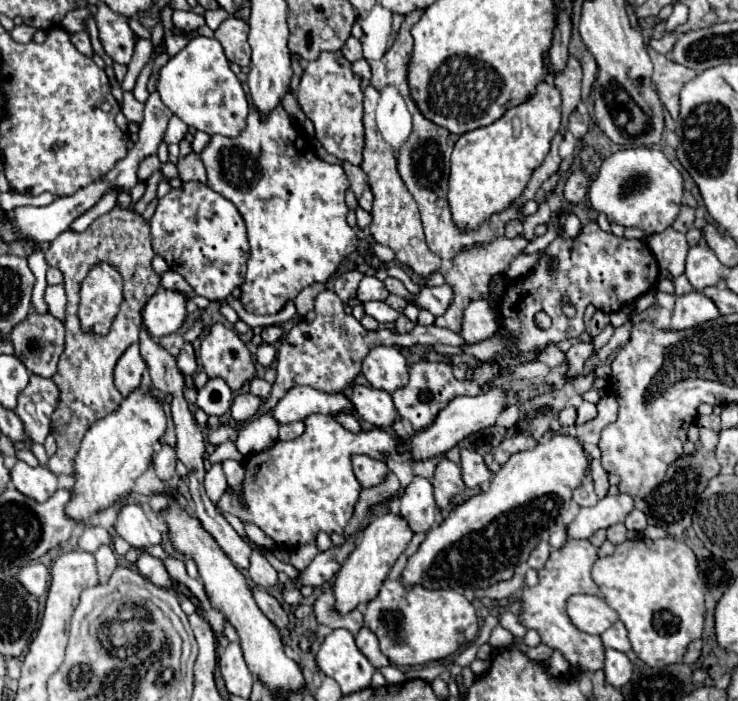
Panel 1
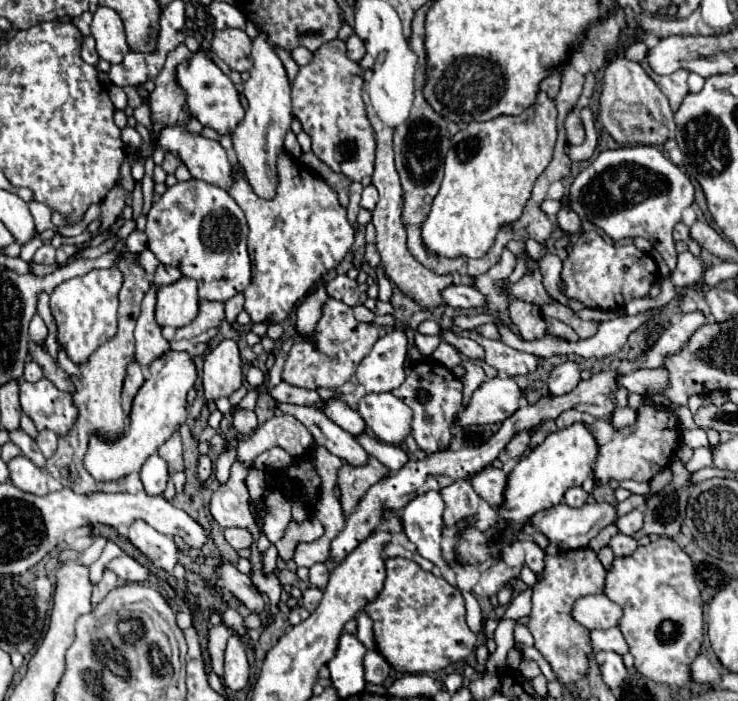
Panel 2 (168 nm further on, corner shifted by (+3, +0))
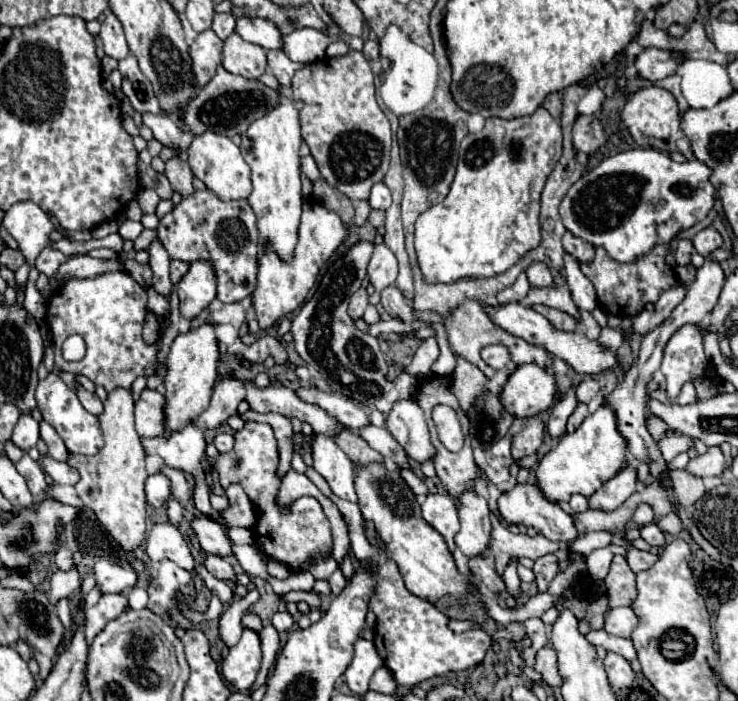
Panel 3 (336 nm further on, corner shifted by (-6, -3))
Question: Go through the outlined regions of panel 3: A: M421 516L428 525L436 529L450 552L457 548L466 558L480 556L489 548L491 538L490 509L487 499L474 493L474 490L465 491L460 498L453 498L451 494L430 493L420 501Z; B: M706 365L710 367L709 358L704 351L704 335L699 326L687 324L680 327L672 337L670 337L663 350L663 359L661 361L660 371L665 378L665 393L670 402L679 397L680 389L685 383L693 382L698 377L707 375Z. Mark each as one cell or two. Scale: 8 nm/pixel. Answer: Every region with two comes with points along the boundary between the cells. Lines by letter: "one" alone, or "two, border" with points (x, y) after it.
A: two, border (456, 499), (459, 528), (454, 536), (454, 542), (457, 547)
B: one

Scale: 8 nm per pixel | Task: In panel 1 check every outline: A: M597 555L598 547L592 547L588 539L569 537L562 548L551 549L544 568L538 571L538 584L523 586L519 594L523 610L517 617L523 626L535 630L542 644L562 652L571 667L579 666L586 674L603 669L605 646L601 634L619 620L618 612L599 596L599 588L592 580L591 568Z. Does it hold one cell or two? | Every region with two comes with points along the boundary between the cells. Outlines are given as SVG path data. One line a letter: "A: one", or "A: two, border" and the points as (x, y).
A: two, border (597, 594), (580, 592), (572, 595), (566, 601), (566, 612), (579, 629), (600, 635)

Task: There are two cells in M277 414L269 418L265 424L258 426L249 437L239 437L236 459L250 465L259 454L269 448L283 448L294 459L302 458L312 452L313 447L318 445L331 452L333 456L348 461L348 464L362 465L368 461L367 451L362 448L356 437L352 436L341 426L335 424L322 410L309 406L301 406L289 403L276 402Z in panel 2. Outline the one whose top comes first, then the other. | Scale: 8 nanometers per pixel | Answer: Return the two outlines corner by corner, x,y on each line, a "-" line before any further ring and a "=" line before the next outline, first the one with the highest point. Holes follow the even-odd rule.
276,402
277,412
295,416
313,436
314,446
322,446
333,456
348,461
348,464
362,465
368,461
367,451
356,437
335,424
322,410
309,406
=
277,412
265,424
258,426
249,437
239,437
236,459
250,465
259,454
269,448
283,448
294,459
312,452
313,436
295,416

